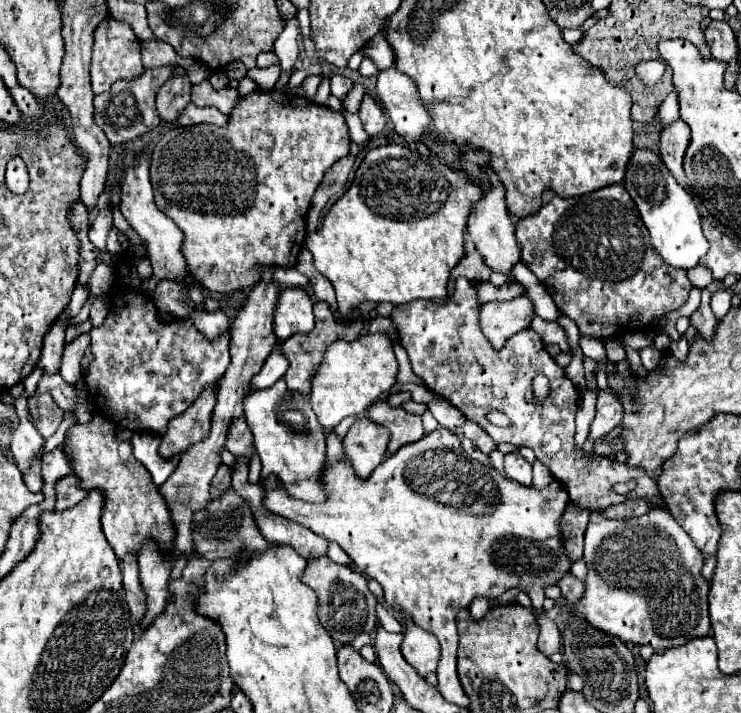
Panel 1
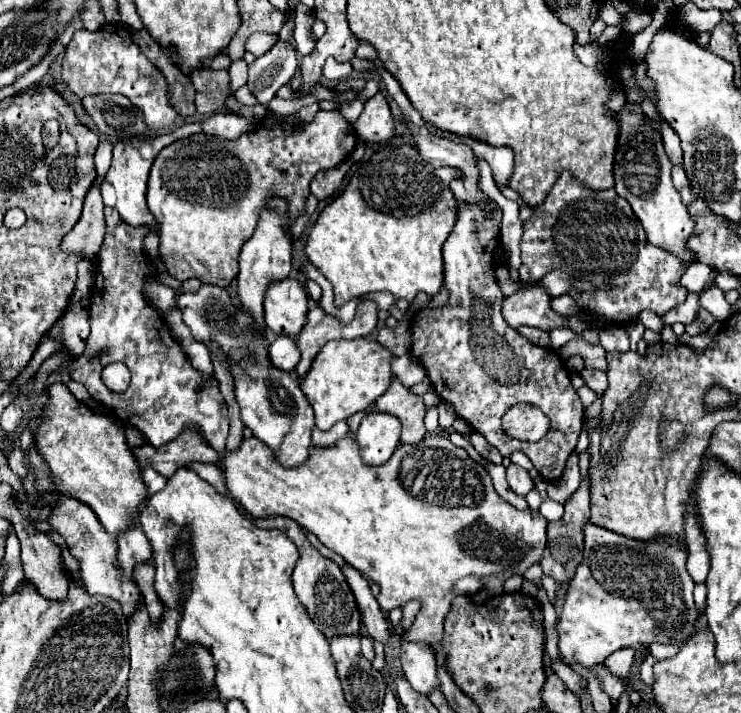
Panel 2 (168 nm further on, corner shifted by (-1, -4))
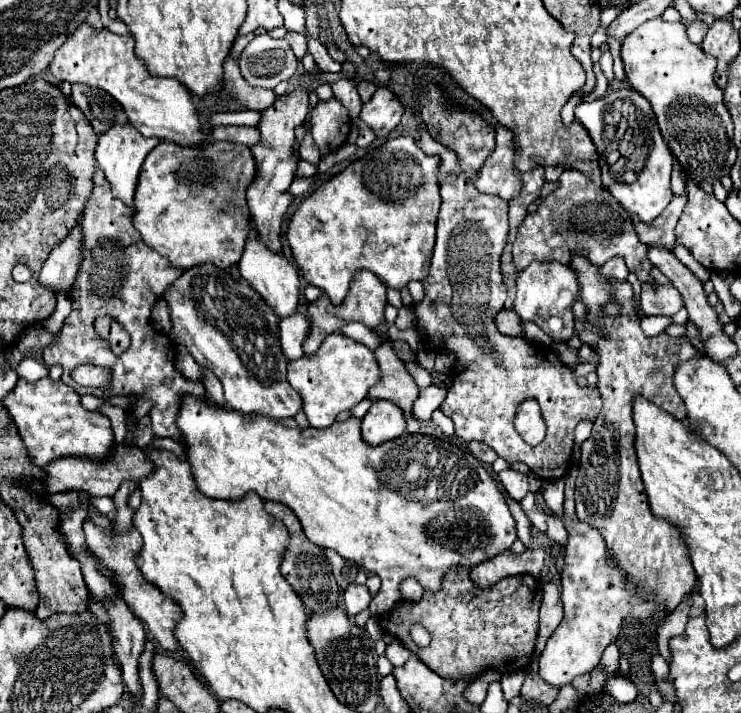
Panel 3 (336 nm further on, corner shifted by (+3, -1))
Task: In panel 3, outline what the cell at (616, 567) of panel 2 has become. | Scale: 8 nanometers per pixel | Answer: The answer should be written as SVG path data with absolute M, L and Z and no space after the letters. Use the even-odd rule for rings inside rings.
M563 480L545 482L543 486L545 486L543 492L545 504L565 524L569 532L569 542L565 548L565 564L561 570L561 582L563 582L561 600L565 616L559 628L547 640L547 646L539 656L539 676L551 686L561 688L569 684L575 676L587 674L599 664L603 650L619 638L625 622L633 620L637 624L643 624L659 614L667 618L669 612L657 602L649 600L647 596L637 596L635 586L631 586L631 582L627 582L627 578L623 578L619 570L611 570L611 566L607 566L607 544L603 542L599 530L595 530L589 524L569 520L565 516Z

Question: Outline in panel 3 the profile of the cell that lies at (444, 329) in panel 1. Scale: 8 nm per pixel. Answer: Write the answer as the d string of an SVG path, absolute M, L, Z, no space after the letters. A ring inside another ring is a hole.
M451 174L451 176L445 176L441 180L441 212L439 212L439 220L437 220L437 244L435 244L435 250L433 250L433 258L431 258L431 270L429 270L429 276L423 280L425 284L425 300L421 304L415 306L415 318L417 318L417 332L421 336L421 340L425 342L425 348L429 350L445 350L445 352L451 352L457 360L455 360L455 374L453 374L453 384L447 392L447 398L445 402L441 404L441 412L445 416L449 416L453 422L455 422L455 434L459 438L463 438L465 442L471 442L471 440L479 440L479 442L485 442L487 446L491 446L497 456L501 456L503 460L507 462L525 462L533 474L537 474L539 478L543 480L557 480L561 478L561 466L569 466L571 464L571 450L573 450L573 428L579 420L583 418L595 418L601 410L601 396L597 392L597 388L579 388L577 382L573 380L573 372L569 366L565 366L559 356L555 354L553 348L541 348L541 346L533 346L529 340L525 338L509 338L509 336L503 336L497 326L495 326L495 316L503 310L503 302L505 302L505 296L507 296L507 290L505 290L505 284L501 280L501 272L499 272L499 258L501 258L501 252L503 252L503 246L505 246L505 238L507 238L507 232L509 232L509 224L507 224L507 202L503 202L503 198L499 196L489 196L489 194L483 194L475 188L473 180L467 178L467 174ZM525 398L535 398L541 406L541 414L547 422L547 438L537 444L537 446L529 446L523 442L523 438L517 434L515 426L513 426L513 418L515 418L515 412L519 408L519 404L525 400Z

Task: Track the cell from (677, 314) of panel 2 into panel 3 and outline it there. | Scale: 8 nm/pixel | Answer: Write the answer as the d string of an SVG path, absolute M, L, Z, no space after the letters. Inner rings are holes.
M641 284L641 310L645 316L673 316L683 308L683 296L675 286L661 286L657 288L649 284Z

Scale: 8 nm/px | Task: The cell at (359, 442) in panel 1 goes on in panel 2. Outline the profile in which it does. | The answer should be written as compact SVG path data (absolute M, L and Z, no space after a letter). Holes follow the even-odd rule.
M381 411L367 413L355 435L361 447L363 461L369 465L383 465L401 443L399 435L401 435L401 421L395 415Z

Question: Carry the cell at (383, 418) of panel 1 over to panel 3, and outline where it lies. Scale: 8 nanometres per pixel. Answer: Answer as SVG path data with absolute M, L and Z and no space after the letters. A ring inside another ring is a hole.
M383 342L375 350L375 358L381 368L381 380L369 390L369 398L385 398L399 406L407 418L407 434L419 432L419 420L413 416L413 402L419 396L419 388L413 376L397 358L391 342Z

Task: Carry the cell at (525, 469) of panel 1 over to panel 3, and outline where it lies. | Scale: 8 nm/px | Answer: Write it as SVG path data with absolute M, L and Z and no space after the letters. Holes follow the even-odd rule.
M511 468L499 472L499 480L503 482L505 490L509 492L509 496L513 500L521 500L527 492L529 492L529 482L527 482L527 476L521 474L521 472L515 472Z

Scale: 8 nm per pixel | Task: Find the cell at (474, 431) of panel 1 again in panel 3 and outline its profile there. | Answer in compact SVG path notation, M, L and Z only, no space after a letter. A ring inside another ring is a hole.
M469 442L469 450L471 450L471 454L475 454L477 460L481 460L485 464L493 464L497 458L497 454L483 442Z

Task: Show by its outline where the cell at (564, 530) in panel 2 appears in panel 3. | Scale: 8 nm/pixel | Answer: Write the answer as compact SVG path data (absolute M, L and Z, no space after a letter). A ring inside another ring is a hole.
M545 548L525 550L523 554L505 552L487 562L477 564L471 570L471 582L479 588L487 588L507 576L519 576L519 574L539 576L543 564L545 564Z

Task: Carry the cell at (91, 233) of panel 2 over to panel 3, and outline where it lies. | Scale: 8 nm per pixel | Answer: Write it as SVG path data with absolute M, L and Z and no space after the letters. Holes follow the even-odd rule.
M79 224L71 228L71 234L55 250L51 250L49 258L45 260L41 272L39 272L39 282L45 286L53 286L57 290L69 290L69 286L75 282L75 274L79 270L81 262L81 242L83 242L83 230L79 230Z

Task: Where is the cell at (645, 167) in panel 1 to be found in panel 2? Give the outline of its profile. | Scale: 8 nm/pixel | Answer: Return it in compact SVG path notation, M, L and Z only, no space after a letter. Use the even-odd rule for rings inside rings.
M621 109L615 111L613 117L619 121L619 141L615 151L615 191L619 197L627 199L633 213L641 221L647 239L669 253L675 253L681 261L693 261L695 255L687 249L685 239L691 235L693 221L687 213L687 207L681 203L681 195L671 183L671 161L663 149L661 133L653 127L651 119L641 111Z

